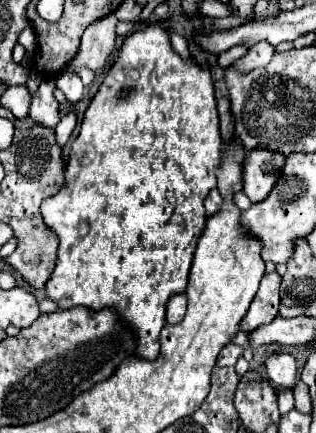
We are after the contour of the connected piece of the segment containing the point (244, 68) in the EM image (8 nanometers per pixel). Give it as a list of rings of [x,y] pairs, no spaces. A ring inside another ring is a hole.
[[[259,42],[259,44],[251,46],[249,52],[241,60],[237,60],[233,64],[233,68],[237,72],[241,72],[241,74],[247,74],[247,72],[251,72],[251,70],[255,70],[259,66],[269,64],[271,58],[273,58],[273,54],[275,54],[275,46],[271,46],[269,42]]]

